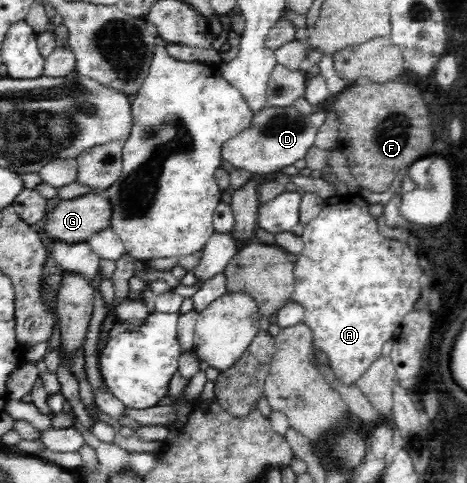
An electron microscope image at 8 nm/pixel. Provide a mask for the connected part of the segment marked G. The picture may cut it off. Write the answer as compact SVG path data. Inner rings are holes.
M102 191L88 192L60 201L45 215L45 234L55 242L80 243L111 224L113 208Z

